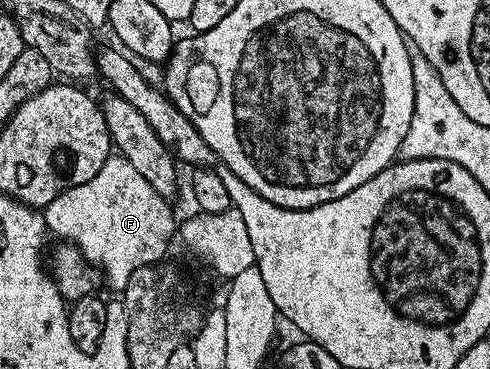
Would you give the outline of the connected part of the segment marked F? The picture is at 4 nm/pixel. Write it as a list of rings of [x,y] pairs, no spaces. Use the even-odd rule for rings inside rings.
[[[111,154],[107,162],[103,162],[99,174],[95,174],[95,178],[59,194],[59,198],[55,198],[44,208],[43,215],[46,229],[52,235],[54,232],[55,235],[61,236],[57,238],[62,241],[76,244],[85,259],[103,273],[106,285],[110,284],[117,290],[123,290],[131,274],[135,274],[139,266],[155,264],[166,259],[165,251],[168,250],[169,243],[175,240],[175,222],[173,226],[173,212],[169,206],[170,201],[156,193],[151,183],[131,166],[127,158],[120,154]]]

